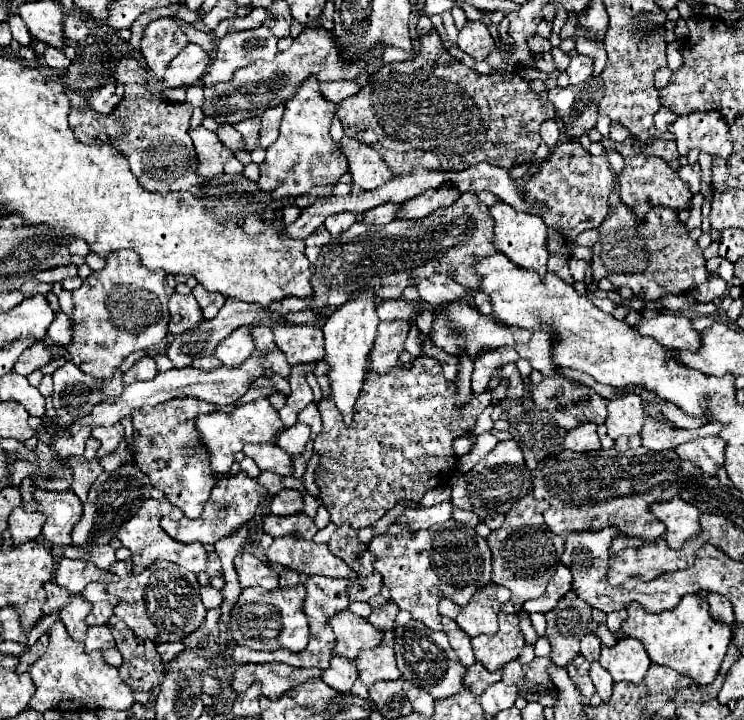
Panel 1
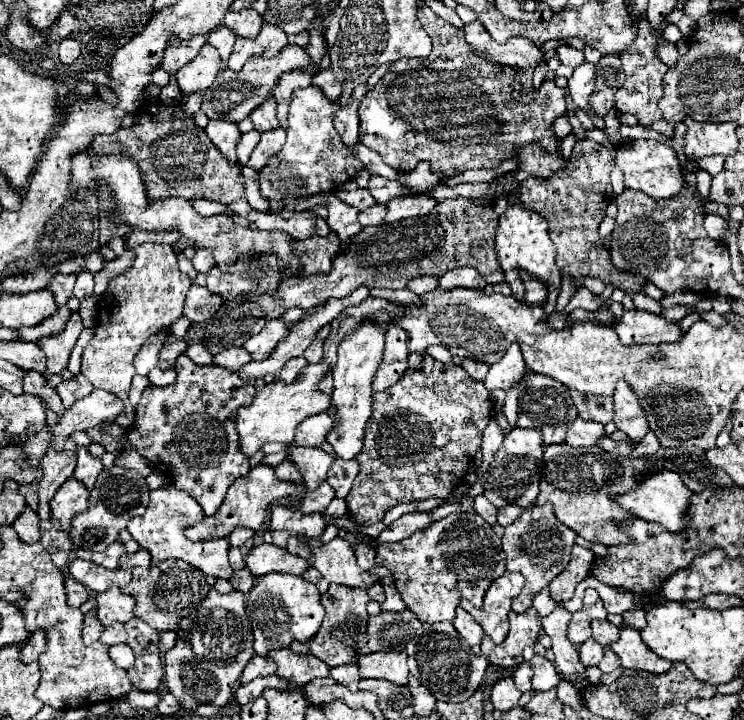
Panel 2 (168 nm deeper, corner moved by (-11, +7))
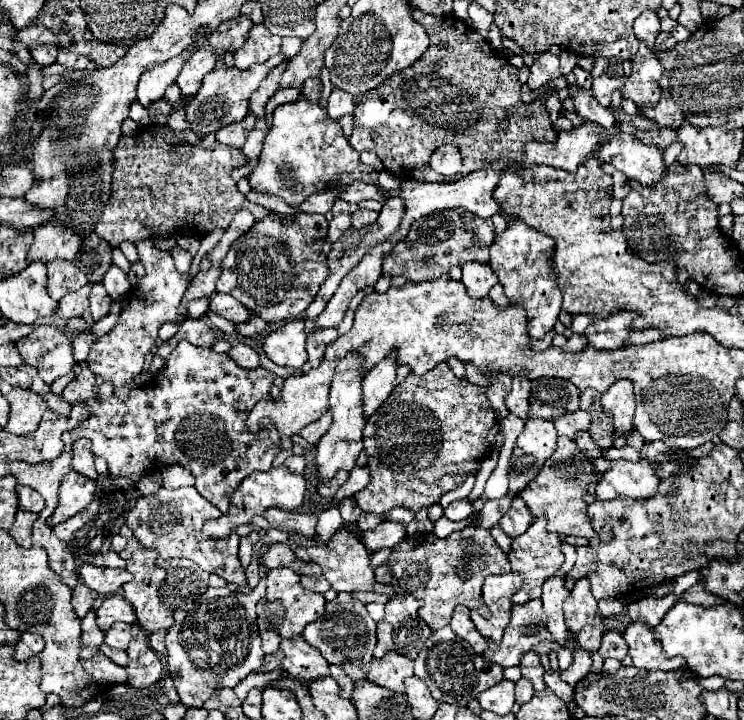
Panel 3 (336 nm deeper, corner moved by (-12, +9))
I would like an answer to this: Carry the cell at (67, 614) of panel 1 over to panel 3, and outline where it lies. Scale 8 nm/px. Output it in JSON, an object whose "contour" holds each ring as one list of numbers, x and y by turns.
{"contour":[[90,610,82,618,82,652,80,652,80,658,88,660,88,658,96,656,102,642,104,642,104,632,100,632,100,628,96,626,94,610]]}

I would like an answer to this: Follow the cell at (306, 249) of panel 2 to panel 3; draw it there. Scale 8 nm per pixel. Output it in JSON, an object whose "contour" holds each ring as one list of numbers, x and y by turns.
{"contour":[[270,212,230,246,216,292,238,298,270,324,302,314,316,298,316,290,320,290,320,282,328,272,322,252,326,230,328,222,320,214,296,214,292,222,282,222,280,214]]}

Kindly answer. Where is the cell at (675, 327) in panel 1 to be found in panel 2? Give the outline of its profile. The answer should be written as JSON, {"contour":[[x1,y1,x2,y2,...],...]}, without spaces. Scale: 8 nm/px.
{"contour":[[647,310,625,312,613,330,623,344,661,344,683,338,679,322,669,322]]}

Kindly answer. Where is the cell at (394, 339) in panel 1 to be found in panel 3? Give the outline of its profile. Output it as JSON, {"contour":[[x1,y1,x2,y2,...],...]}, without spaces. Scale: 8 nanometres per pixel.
{"contour":[[384,358,378,366,374,366,362,380,362,410,364,418,370,418,382,402,392,394,396,386,396,362,394,358]]}

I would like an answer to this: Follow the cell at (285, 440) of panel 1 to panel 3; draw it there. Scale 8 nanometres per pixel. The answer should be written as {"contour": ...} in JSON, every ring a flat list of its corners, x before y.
{"contour":[[326,412,320,420,316,420,316,422,308,424,308,426,304,426,304,428,302,428,302,432,300,432,300,436,302,436,306,442,316,444,316,442,318,442,318,440,328,432,330,424,332,424,332,414,330,414,330,412]]}

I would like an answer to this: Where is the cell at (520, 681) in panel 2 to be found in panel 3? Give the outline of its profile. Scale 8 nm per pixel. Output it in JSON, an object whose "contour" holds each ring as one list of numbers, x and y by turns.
{"contour":[[520,678,520,680,516,682,516,702,518,702,518,704,526,704,532,696,534,696,532,684,530,684,526,678]]}

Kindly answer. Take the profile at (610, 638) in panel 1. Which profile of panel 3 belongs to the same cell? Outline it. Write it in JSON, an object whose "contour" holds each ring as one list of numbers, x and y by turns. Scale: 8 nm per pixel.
{"contour":[[584,626,580,630,580,634,576,636,578,640,578,646,586,652,596,652,600,648,600,642,602,642,602,634,604,634,604,628,602,626]]}

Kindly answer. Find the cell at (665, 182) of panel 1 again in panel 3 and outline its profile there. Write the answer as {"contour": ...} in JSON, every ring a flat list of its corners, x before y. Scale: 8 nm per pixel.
{"contour":[[618,132,600,144,598,158,622,170,630,180,638,180,642,186,652,186,664,174,662,152,624,132]]}

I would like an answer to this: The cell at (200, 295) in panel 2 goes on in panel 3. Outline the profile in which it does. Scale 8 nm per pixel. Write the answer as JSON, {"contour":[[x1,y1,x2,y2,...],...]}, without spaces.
{"contour":[[212,294,210,296,210,310,216,312,218,316,224,316,226,320,238,324,238,322,246,322,250,318,250,310,238,302,236,298,228,296,228,294]]}

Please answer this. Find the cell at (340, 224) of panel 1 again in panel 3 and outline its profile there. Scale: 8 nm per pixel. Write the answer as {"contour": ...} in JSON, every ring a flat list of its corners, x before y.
{"contour":[[346,212,336,214,336,216,332,218,332,222,330,222,330,226,328,226,328,236,326,236,326,240,328,240,328,242,336,242,336,238,340,238,340,234,342,234,344,230,348,230,348,228,350,228,350,214,346,214]]}

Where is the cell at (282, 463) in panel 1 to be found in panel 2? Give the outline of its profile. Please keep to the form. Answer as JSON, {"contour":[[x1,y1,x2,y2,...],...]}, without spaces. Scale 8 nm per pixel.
{"contour":[[287,446,287,458,293,462,293,466,299,470,303,484,309,490,315,490,325,478,331,462,335,456,329,456,321,448,309,448,309,446]]}

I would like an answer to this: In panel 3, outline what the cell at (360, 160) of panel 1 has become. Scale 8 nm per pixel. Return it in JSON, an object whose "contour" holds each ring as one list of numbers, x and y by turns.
{"contour":[[334,88,330,98,328,98,328,106,326,106,326,112,332,120,340,120,344,114,352,114,356,108,354,104,354,96,344,92,344,90,338,90]]}

